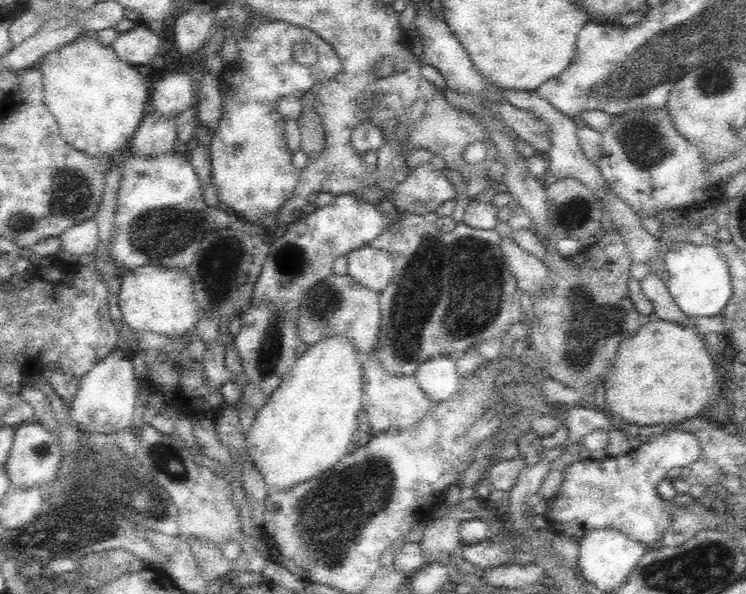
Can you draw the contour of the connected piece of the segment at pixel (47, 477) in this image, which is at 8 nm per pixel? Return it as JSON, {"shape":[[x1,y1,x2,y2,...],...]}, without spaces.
{"shape":[[36,421,22,423,14,432,14,440,8,452,8,458,3,464,6,476,10,480,11,488,41,488,54,480,56,472,62,464,62,449,60,441,56,440,50,429]]}

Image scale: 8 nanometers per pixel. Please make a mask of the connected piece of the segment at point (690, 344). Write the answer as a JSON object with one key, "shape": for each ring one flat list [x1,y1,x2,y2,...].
{"shape":[[660,320,649,321,630,338,620,342,610,370,602,378,605,390,606,412,616,422,654,426,676,427,686,418,705,414,706,407,712,400,710,394,717,392,717,366,714,353,709,349,702,335,695,330,685,328,674,322]]}

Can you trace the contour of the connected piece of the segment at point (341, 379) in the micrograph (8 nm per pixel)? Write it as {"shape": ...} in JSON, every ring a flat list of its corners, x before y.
{"shape":[[340,336,309,346,257,410,246,435,246,452,270,493,300,486,350,453,364,384,361,356,354,349]]}

